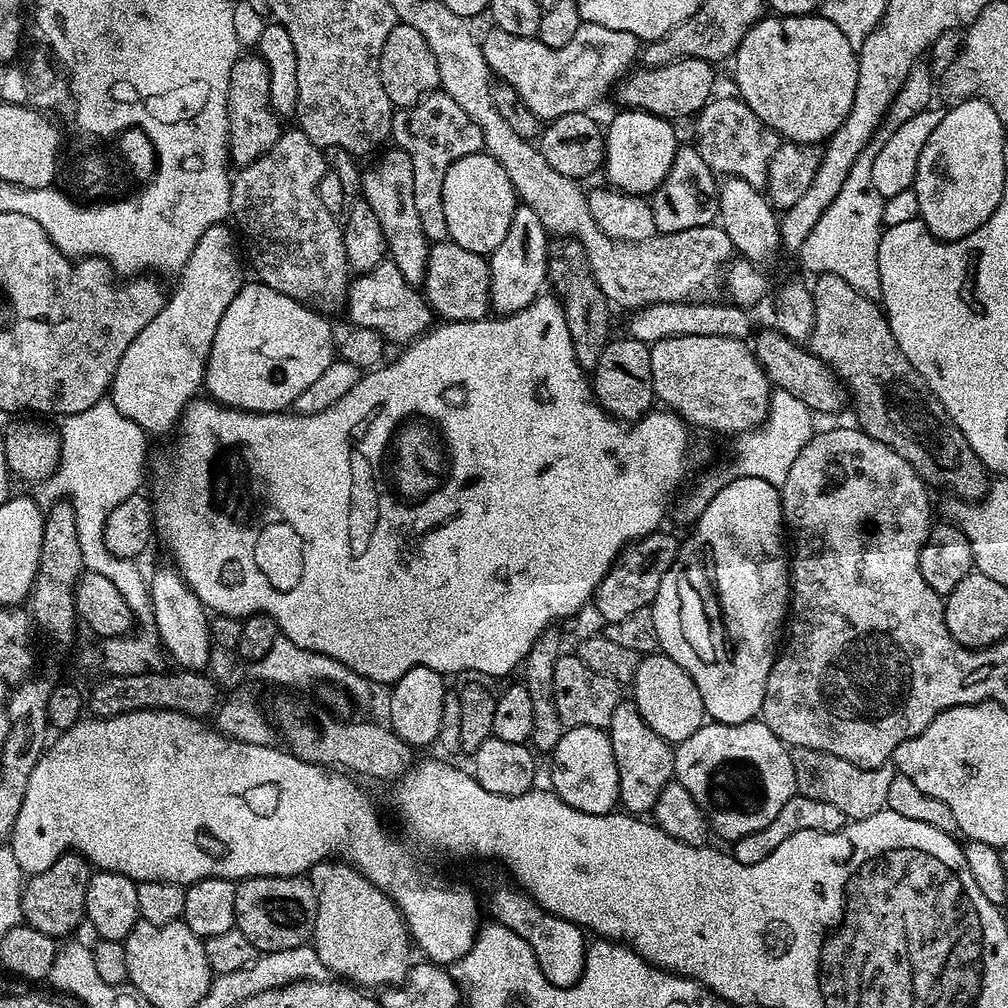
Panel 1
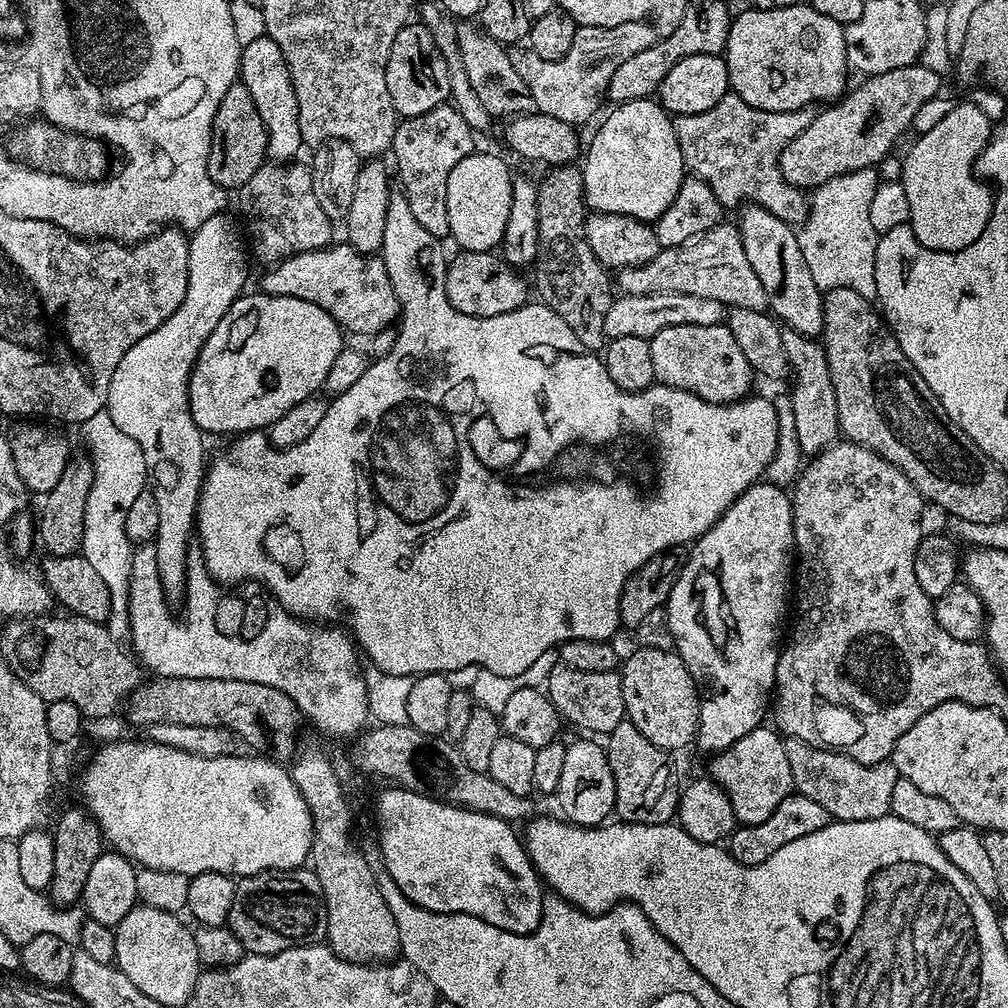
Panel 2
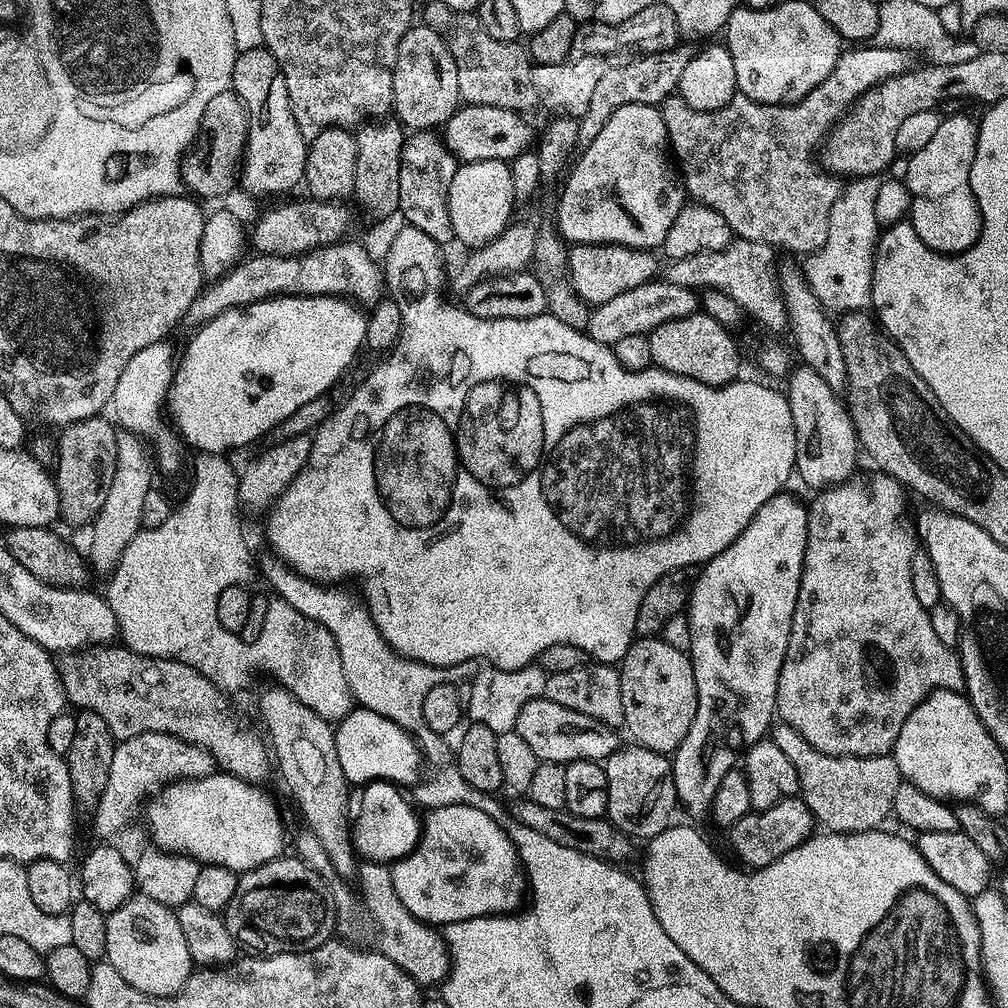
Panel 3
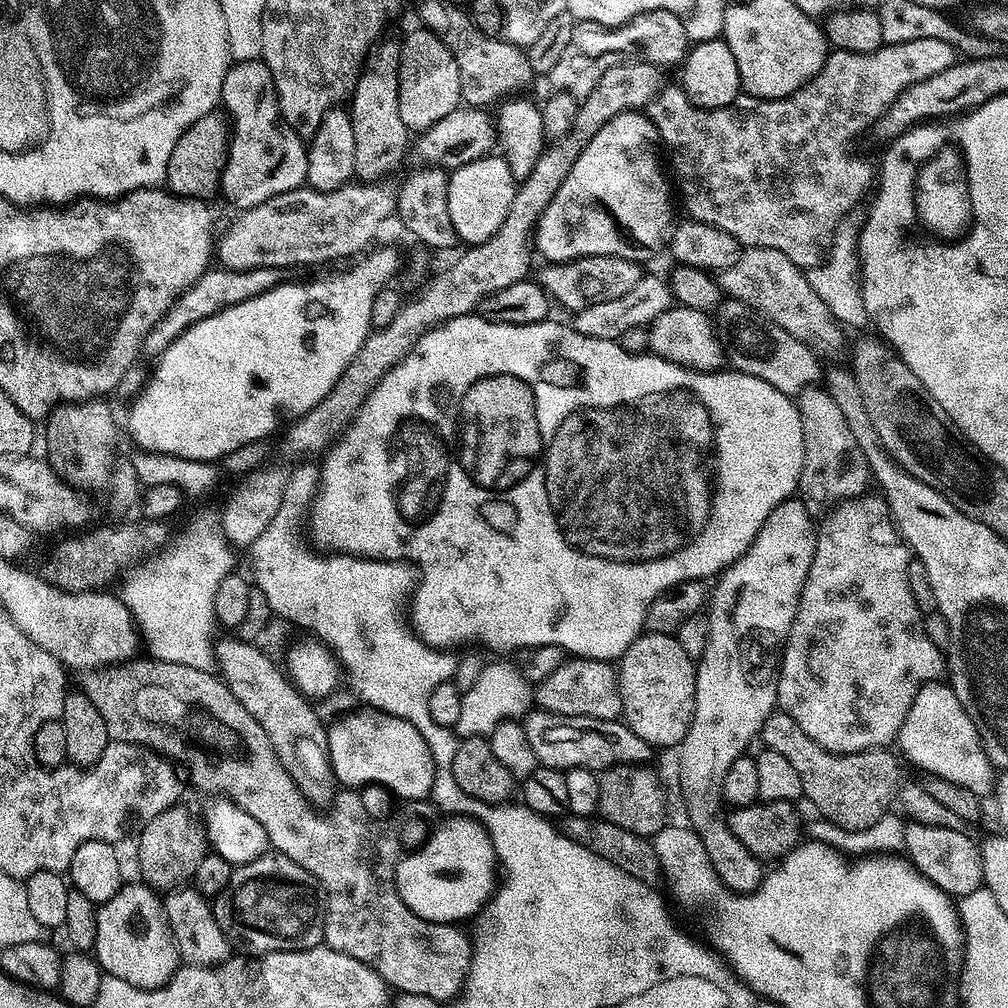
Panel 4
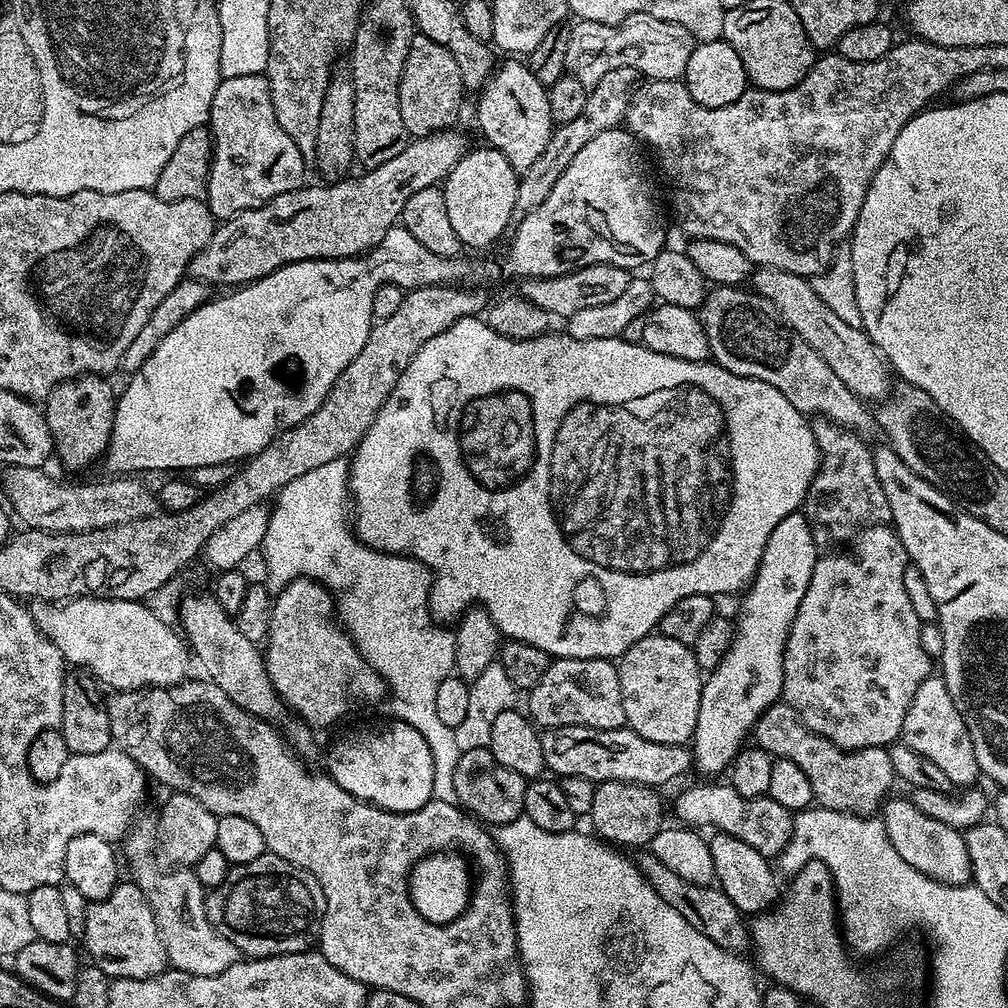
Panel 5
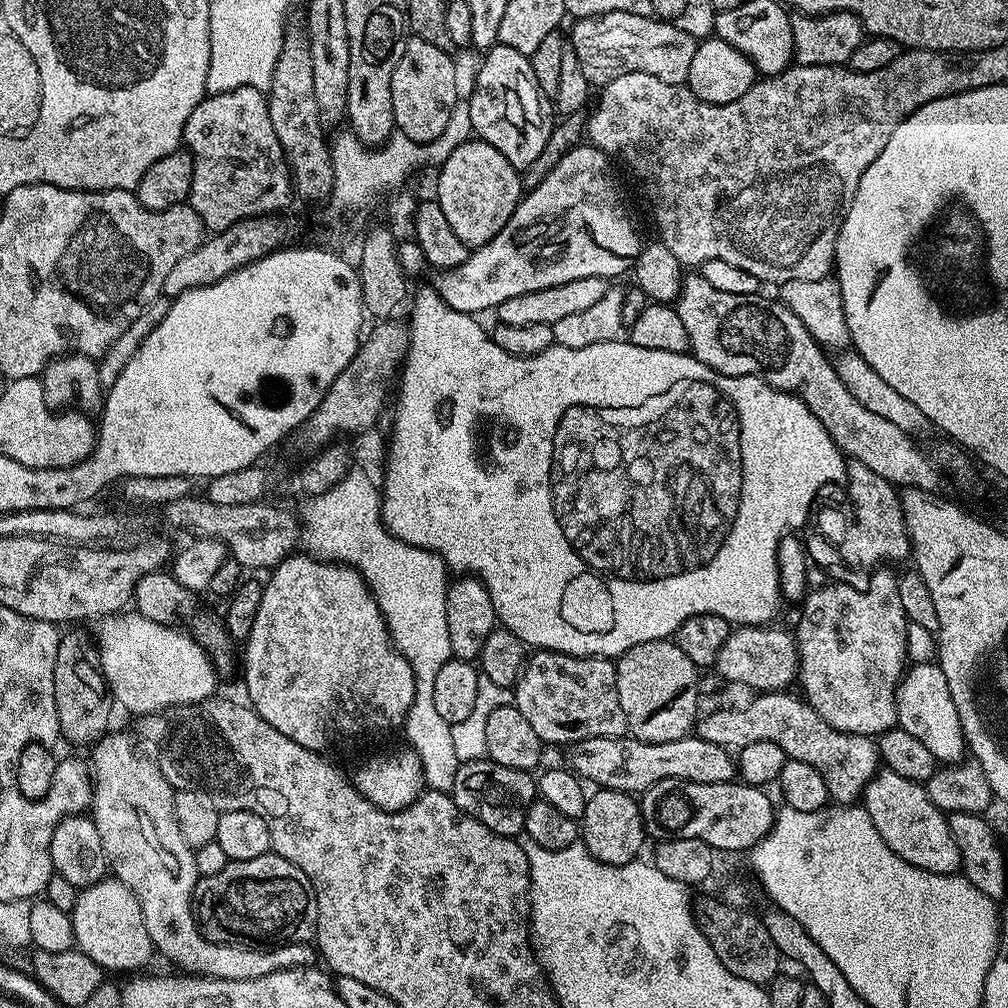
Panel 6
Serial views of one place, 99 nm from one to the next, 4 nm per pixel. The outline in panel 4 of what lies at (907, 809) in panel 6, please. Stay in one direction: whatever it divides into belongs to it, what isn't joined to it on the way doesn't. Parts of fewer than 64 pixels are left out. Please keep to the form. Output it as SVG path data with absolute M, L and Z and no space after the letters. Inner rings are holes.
M909 823L902 832L902 848L908 851L907 859L927 880L934 882L934 886L938 886L946 895L959 898L984 884L980 844L972 841L968 835L967 831Z

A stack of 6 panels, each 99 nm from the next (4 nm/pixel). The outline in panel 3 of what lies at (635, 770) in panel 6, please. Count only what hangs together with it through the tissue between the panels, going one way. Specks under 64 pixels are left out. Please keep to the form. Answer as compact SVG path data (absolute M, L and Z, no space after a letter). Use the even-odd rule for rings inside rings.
M547 698L531 700L522 705L518 710L514 732L522 738L522 742L526 742L526 746L530 746L537 761L563 766L571 764L573 760L603 762L622 744L622 740L616 737L615 727L600 727L588 716L566 710L566 706L558 706L558 702Z

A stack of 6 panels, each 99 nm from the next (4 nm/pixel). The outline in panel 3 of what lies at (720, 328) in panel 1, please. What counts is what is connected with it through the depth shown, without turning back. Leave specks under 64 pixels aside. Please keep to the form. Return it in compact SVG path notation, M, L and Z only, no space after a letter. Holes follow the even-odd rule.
M657 278L651 284L634 286L634 290L617 294L610 298L610 302L595 305L588 314L586 335L594 342L613 346L622 338L650 333L662 326L662 322L692 316L700 307L701 297L693 289L671 284L666 278Z

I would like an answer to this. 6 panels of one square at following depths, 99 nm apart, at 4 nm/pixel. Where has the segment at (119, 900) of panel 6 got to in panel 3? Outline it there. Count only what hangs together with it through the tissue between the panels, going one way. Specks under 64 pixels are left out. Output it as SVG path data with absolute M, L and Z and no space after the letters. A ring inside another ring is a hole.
M133 895L121 908L107 913L106 963L114 966L134 990L147 996L175 996L194 971L186 936L182 934L179 915L150 898Z

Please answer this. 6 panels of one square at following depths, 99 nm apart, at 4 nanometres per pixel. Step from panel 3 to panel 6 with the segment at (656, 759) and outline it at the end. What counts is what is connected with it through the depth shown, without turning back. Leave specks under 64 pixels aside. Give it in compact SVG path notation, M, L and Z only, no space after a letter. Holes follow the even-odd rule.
M613 788L593 791L586 802L586 810L579 821L579 835L590 854L603 864L628 864L641 855L646 833L640 813L640 800L635 795Z

